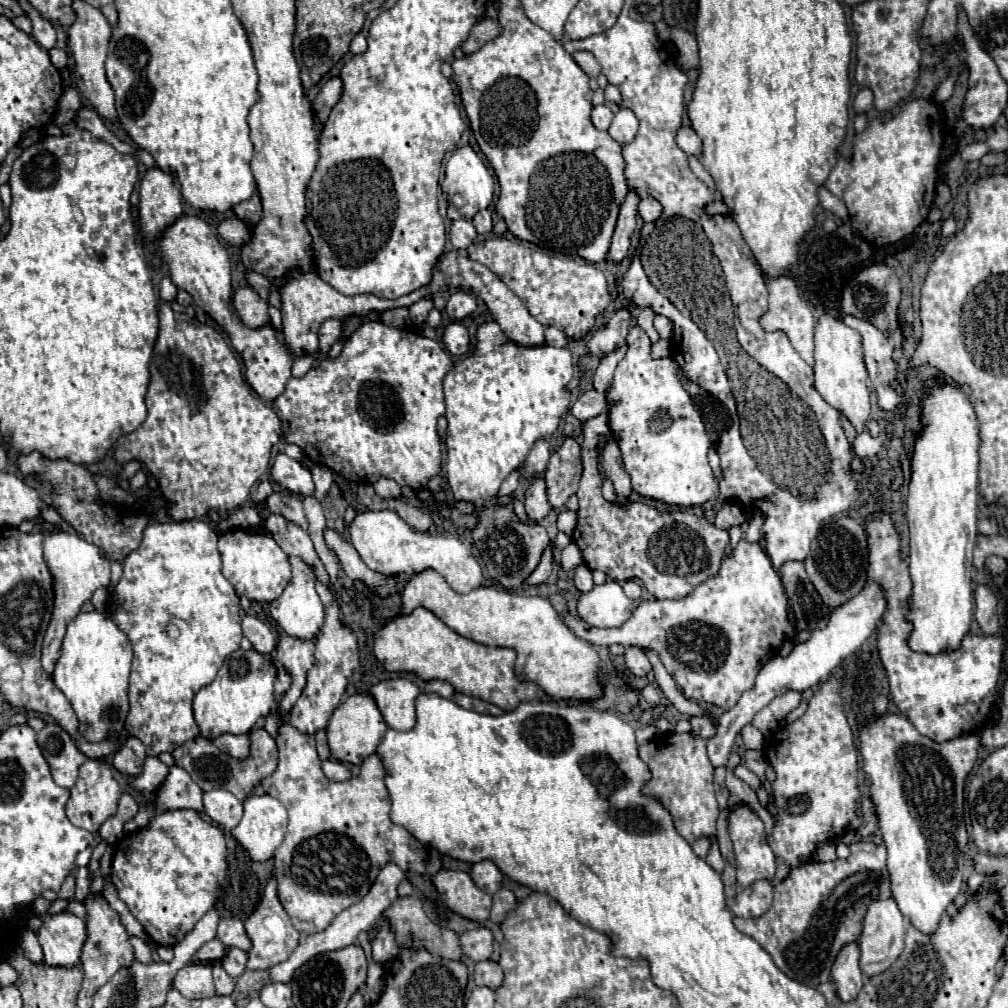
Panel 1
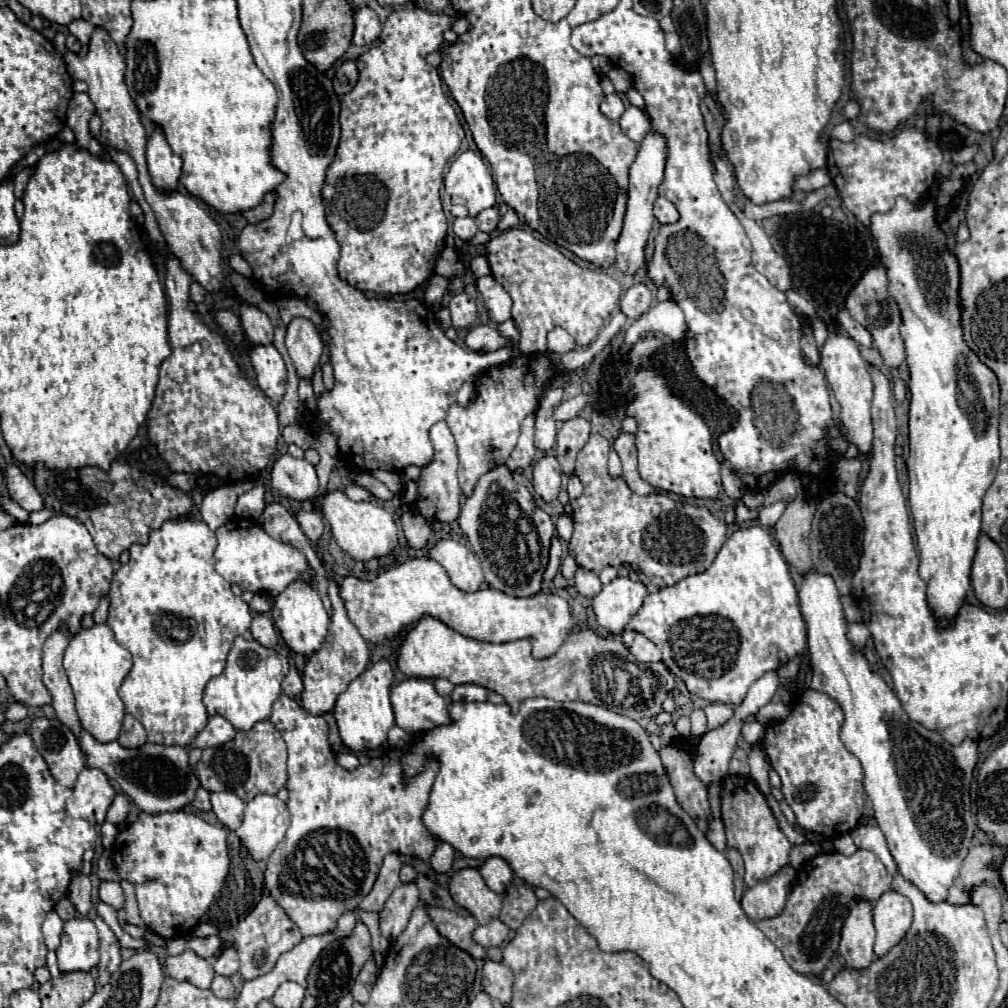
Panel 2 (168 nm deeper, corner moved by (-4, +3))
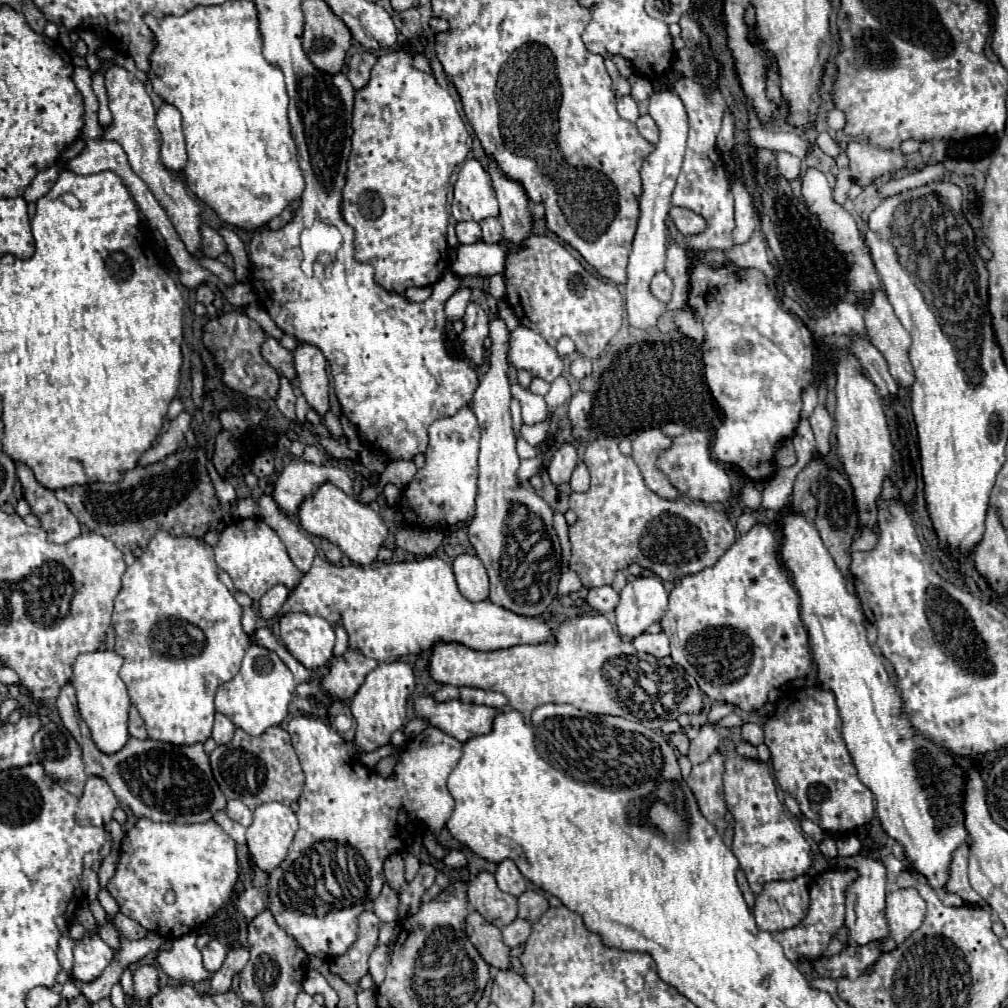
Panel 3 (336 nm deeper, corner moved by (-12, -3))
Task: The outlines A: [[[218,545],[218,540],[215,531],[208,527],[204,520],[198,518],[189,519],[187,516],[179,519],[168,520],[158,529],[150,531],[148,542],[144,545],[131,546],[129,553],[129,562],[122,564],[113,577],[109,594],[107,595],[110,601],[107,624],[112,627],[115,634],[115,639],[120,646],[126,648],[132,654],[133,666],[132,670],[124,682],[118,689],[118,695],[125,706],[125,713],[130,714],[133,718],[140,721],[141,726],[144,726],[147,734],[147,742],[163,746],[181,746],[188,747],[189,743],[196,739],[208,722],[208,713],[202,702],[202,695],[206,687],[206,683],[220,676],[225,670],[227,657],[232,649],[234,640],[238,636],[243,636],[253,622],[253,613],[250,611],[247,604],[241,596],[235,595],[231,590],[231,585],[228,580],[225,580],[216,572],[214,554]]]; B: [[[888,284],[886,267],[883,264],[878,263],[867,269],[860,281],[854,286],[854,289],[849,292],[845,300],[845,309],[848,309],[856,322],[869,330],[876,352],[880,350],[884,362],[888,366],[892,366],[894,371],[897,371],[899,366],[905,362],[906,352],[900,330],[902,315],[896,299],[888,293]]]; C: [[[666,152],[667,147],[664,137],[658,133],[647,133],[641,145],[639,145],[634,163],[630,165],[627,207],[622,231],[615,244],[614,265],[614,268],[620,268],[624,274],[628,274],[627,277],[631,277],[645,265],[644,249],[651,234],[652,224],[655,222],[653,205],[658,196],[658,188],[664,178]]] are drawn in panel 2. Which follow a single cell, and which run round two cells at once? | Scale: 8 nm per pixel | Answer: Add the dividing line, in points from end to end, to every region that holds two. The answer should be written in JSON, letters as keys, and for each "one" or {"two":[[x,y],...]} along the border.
{"A":"one","B":"one","C":"one"}

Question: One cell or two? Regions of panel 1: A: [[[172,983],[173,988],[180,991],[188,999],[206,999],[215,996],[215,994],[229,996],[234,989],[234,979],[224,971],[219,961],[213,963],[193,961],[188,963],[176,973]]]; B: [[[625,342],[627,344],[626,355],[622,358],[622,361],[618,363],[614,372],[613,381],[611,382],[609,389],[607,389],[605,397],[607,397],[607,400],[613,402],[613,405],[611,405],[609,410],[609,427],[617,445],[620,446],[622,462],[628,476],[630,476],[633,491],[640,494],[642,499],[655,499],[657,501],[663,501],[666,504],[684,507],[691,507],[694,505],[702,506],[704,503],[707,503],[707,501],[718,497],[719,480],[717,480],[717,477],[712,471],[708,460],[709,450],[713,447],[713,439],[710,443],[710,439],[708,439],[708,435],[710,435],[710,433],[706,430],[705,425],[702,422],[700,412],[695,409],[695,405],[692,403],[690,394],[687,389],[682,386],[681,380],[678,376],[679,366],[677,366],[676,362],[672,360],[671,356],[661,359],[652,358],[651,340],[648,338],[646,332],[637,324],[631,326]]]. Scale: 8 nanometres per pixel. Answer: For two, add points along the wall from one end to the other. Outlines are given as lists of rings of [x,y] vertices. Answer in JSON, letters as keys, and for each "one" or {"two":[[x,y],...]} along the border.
{"A":{"two":[[212,963],[212,979],[215,993]]},"B":"one"}

